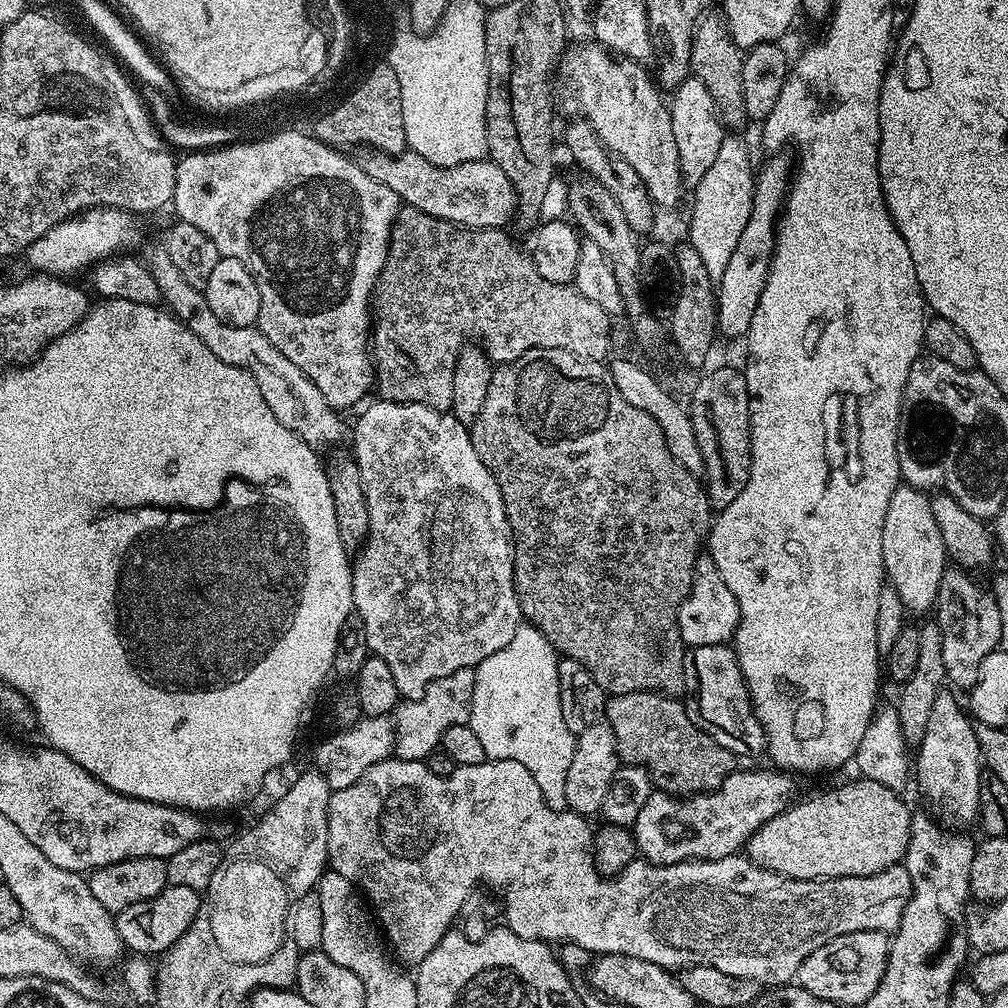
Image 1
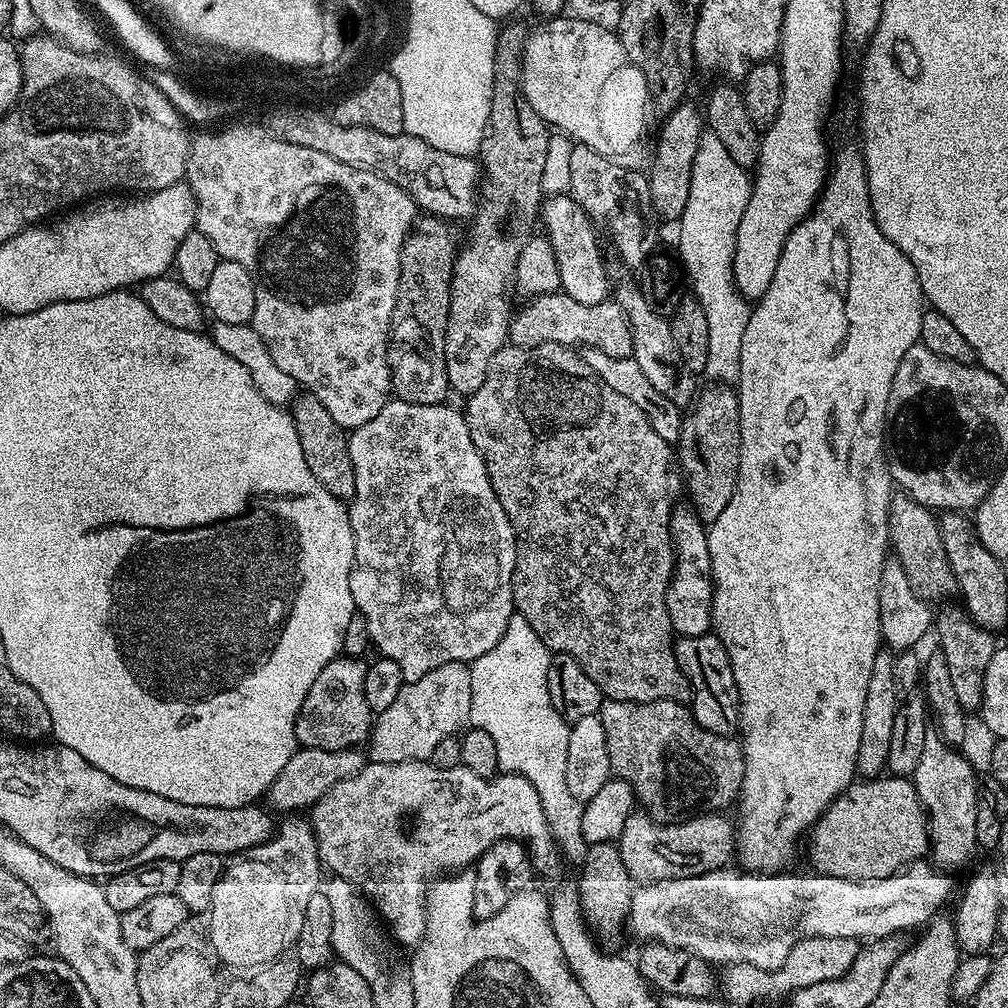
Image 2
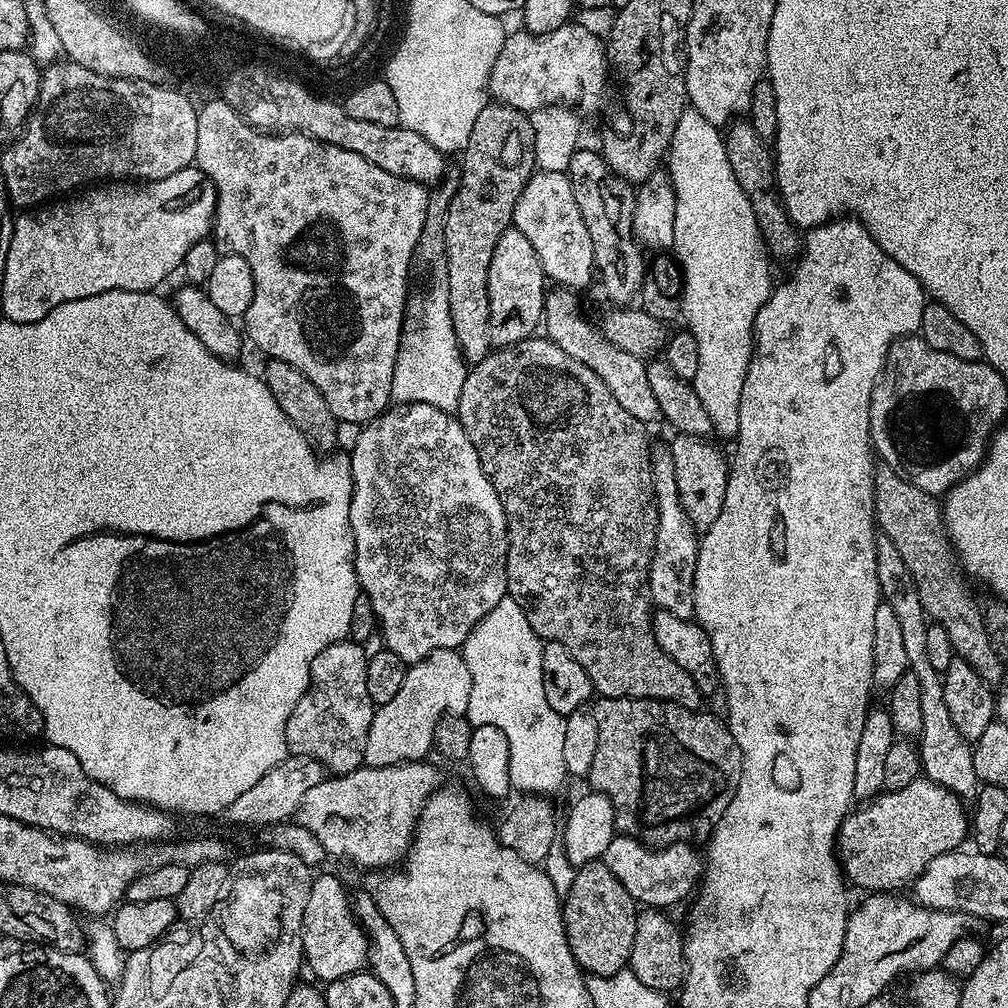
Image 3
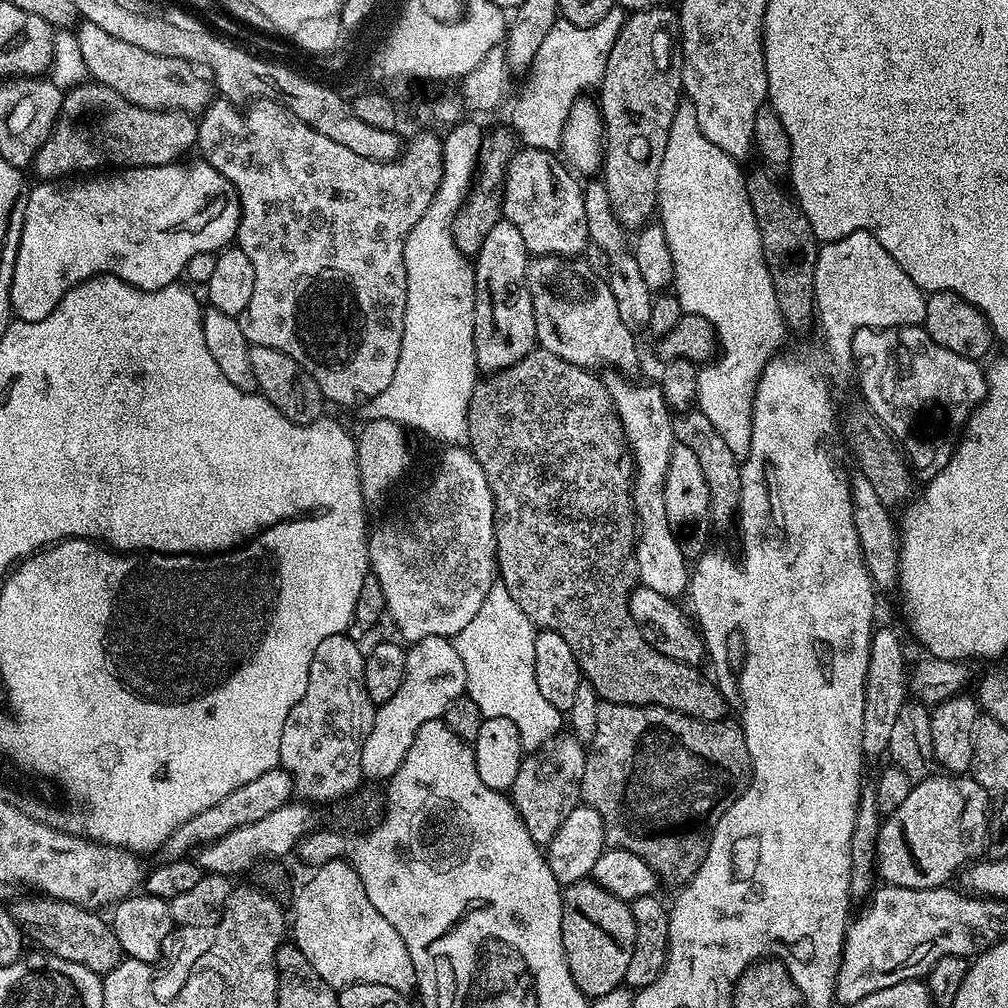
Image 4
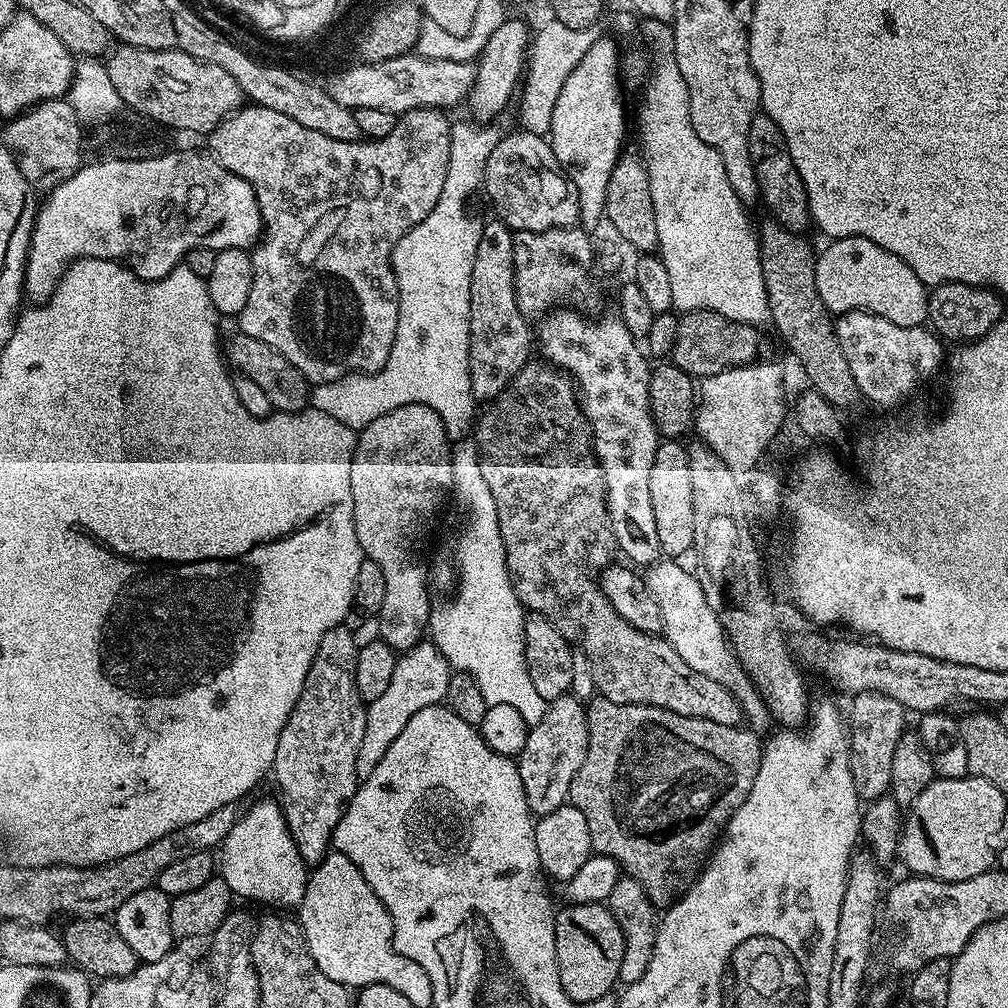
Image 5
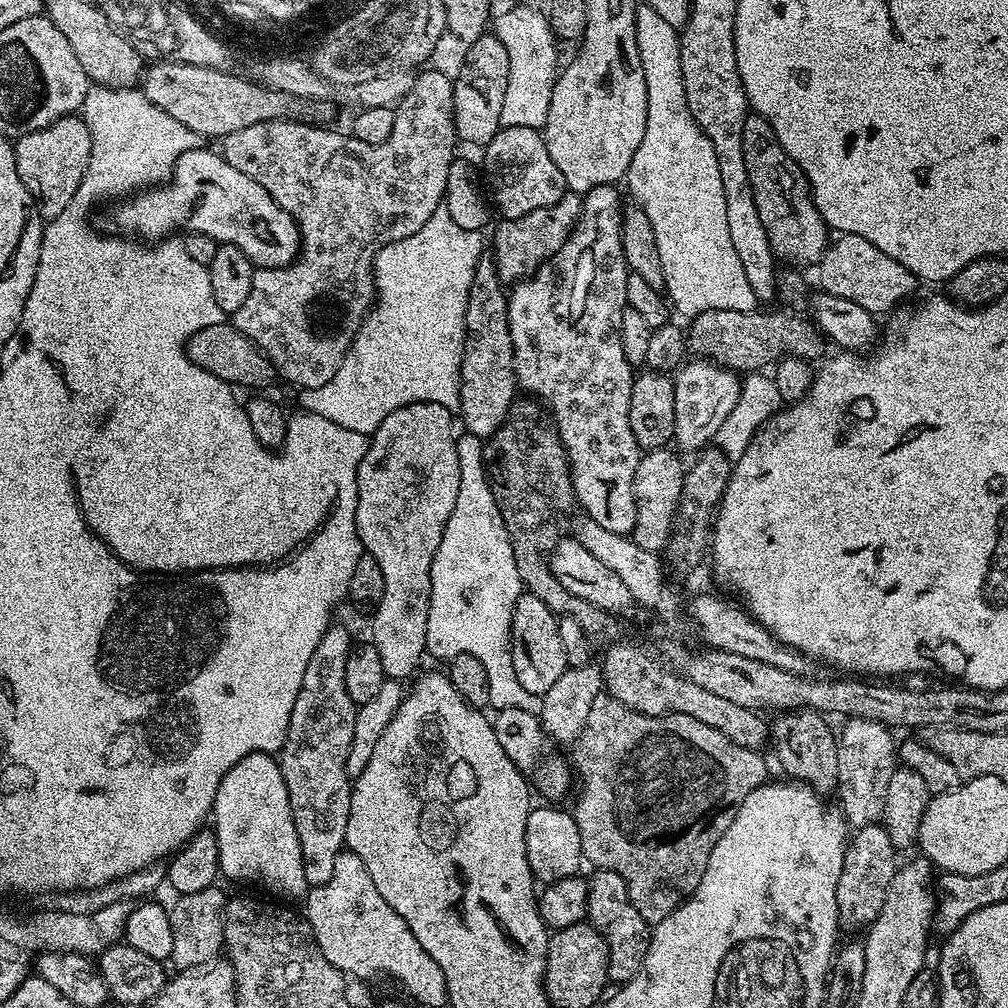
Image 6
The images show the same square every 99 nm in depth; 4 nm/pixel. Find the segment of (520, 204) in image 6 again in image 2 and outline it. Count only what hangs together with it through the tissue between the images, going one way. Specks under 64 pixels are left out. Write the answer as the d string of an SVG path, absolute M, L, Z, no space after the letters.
M571 195L548 196L543 201L542 232L548 237L550 246L554 246L554 258L558 258L560 287L565 296L586 306L601 304L610 296L610 280L608 284L608 272L604 269L604 256L600 253L595 231L591 218Z

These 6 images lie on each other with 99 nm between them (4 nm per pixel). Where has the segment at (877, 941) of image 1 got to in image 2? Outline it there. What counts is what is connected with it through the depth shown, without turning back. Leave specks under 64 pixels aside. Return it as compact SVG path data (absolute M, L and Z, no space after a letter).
M807 936L794 950L790 958L776 972L767 972L749 964L730 964L722 972L722 996L725 1001L737 1000L740 1004L752 1004L755 1000L768 1000L771 996L787 997L789 994L818 982L841 980L860 953L861 945L850 938Z

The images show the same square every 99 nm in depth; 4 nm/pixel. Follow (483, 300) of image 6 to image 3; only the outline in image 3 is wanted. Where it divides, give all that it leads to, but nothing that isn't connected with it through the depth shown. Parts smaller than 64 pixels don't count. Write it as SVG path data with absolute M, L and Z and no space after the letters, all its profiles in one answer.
M515 226L507 228L494 246L494 258L490 258L488 271L488 297L490 298L490 322L488 336L496 348L509 348L529 339L535 328L541 327L544 319L544 297L546 277L534 246L526 239L526 234Z

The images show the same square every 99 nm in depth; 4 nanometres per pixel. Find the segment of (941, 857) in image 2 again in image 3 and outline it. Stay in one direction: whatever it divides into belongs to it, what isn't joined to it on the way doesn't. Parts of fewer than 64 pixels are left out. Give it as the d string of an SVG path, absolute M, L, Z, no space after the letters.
M883 534L876 538L876 561L878 562L878 586L883 603L890 605L902 626L902 638L906 645L906 658L910 671L918 678L918 686L922 690L922 730L918 737L920 749L920 766L923 775L938 786L948 788L959 798L975 797L978 781L974 770L972 744L958 734L954 722L950 719L950 710L946 706L946 694L942 673L930 666L930 654L926 650L926 638L930 621L924 614L924 607L918 598L918 586L914 586L914 578L910 578L910 566L906 566L902 554L894 547L894 542Z

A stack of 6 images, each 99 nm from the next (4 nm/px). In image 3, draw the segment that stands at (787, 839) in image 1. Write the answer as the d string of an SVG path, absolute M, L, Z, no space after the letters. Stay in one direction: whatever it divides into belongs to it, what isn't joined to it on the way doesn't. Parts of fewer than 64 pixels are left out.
M927 778L910 782L910 786L902 786L902 790L884 790L861 803L855 810L849 811L840 827L838 856L845 877L851 883L853 880L858 887L865 888L863 891L868 894L892 894L900 890L896 888L915 885L916 879L934 858L938 858L938 854L957 851L963 845L960 843L969 839L970 816L963 804L948 788L938 786Z

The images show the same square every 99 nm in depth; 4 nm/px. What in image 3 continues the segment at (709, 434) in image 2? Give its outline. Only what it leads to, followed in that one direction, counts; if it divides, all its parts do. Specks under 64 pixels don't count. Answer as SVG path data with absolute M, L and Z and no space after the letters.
M673 435L670 441L674 458L674 478L678 482L678 498L682 498L682 506L690 518L692 527L702 534L714 522L718 522L718 514L722 514L722 502L726 502L726 486L728 485L729 457L711 439L703 436Z

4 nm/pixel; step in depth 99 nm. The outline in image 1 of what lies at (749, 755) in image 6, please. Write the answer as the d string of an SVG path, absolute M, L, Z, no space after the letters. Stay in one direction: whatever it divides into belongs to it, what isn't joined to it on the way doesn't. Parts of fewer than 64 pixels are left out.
M631 692L608 696L604 714L606 723L614 730L621 761L645 768L659 791L677 798L714 792L730 773L737 771L738 758L703 732L680 702L662 692Z

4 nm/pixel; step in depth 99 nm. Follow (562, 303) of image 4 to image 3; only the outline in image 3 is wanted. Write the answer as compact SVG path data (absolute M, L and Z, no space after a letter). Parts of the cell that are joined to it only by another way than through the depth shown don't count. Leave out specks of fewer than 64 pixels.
M556 286L551 289L544 297L544 319L542 328L547 339L553 340L559 348L566 350L570 358L578 358L582 366L594 370L602 382L606 382L606 390L618 398L619 404L630 410L634 418L638 418L645 426L652 426L655 420L661 419L658 398L654 398L654 390L650 390L650 382L646 382L647 363L641 357L634 354L626 354L618 346L604 339L603 331L596 328L584 316L579 316L580 300L575 291L563 286Z

